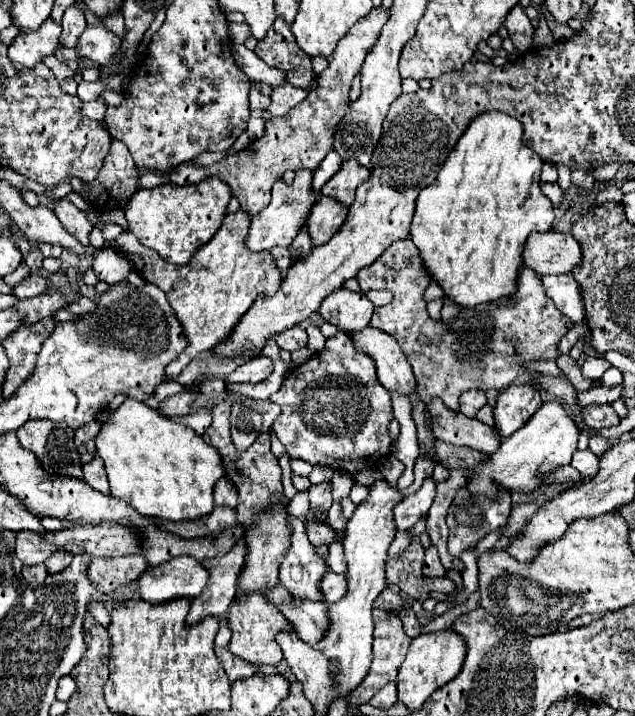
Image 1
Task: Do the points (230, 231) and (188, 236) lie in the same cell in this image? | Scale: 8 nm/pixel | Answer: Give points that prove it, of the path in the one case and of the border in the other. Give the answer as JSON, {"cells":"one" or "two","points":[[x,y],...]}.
{"cells":"two","points":[[186,265],[194,256],[194,253],[214,237],[216,231],[222,226],[224,217],[227,214]]}

